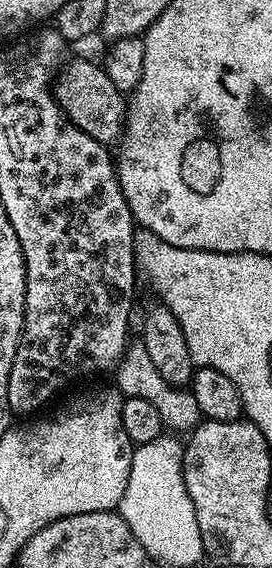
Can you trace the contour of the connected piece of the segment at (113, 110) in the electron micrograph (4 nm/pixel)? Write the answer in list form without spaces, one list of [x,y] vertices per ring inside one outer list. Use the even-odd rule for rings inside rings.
[[[75,60],[69,64],[54,77],[53,91],[56,102],[73,122],[73,126],[85,130],[89,138],[108,146],[118,145],[123,139],[127,122],[128,101],[124,93],[119,92],[117,86],[113,86],[106,67],[99,65],[98,68],[91,60]]]

